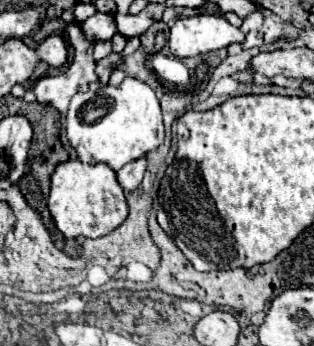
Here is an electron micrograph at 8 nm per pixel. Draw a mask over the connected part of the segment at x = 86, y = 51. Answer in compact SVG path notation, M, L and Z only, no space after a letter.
M76 22L68 24L68 38L74 48L74 58L72 64L64 74L58 74L54 78L42 78L34 86L36 100L40 104L48 104L60 112L60 118L64 120L68 102L76 92L86 92L88 86L96 80L96 60L92 58L94 44L88 42L82 36L82 30Z

